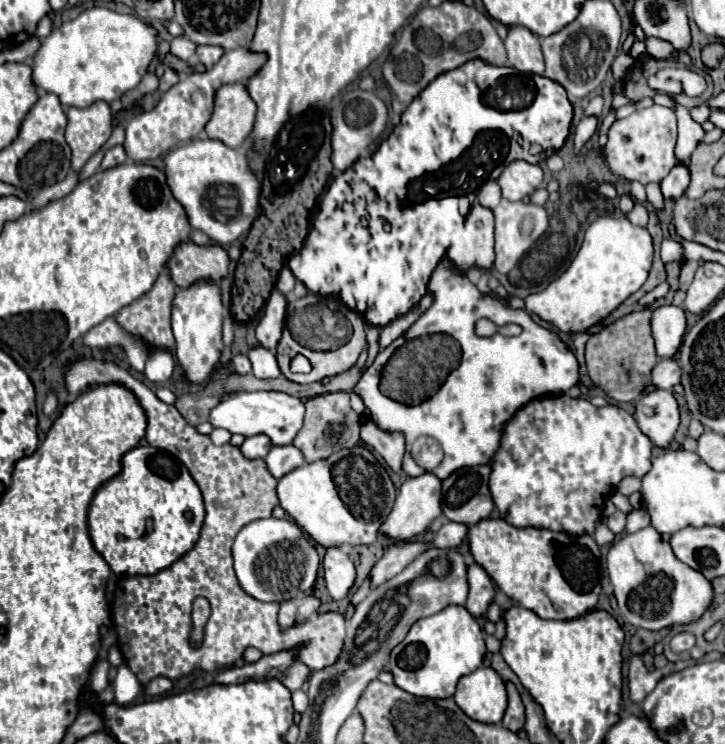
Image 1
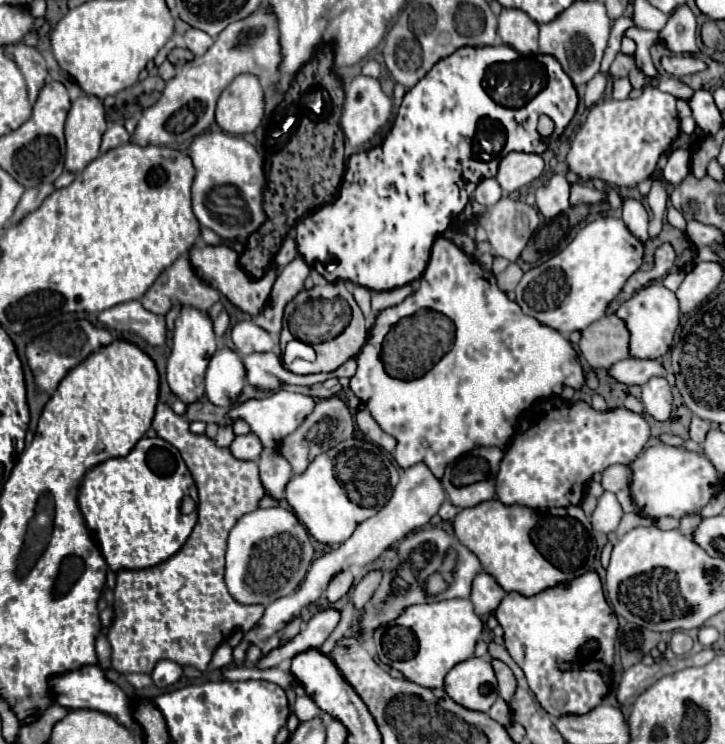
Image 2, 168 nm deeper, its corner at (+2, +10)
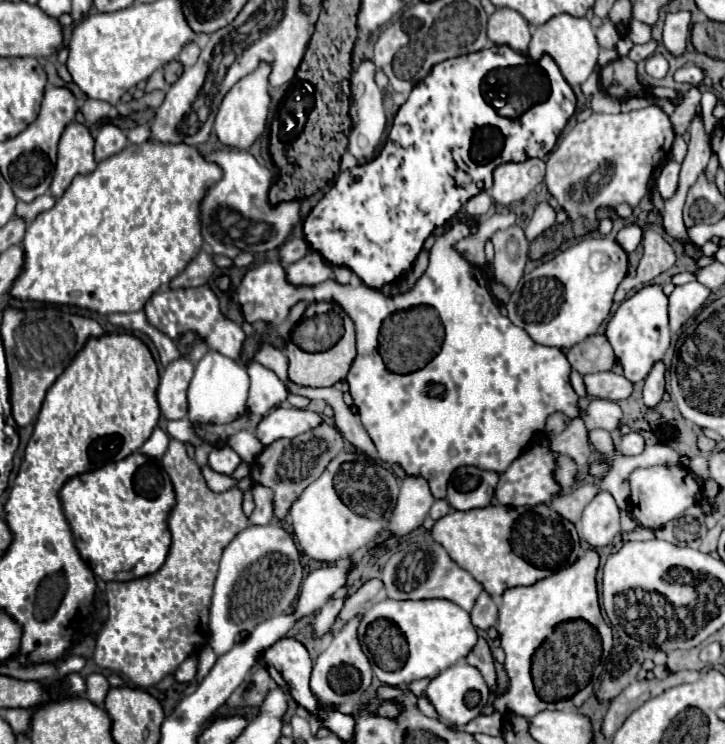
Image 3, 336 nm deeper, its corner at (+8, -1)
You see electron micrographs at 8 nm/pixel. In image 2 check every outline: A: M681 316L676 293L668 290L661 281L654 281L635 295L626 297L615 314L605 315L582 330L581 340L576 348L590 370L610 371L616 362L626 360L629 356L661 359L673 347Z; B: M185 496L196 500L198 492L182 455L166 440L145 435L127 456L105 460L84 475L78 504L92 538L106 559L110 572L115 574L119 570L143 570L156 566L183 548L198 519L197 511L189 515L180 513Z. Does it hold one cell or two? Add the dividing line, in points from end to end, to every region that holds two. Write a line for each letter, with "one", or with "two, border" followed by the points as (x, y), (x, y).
A: two, border (615, 314), (625, 323), (629, 331), (629, 353), (631, 355)
B: one

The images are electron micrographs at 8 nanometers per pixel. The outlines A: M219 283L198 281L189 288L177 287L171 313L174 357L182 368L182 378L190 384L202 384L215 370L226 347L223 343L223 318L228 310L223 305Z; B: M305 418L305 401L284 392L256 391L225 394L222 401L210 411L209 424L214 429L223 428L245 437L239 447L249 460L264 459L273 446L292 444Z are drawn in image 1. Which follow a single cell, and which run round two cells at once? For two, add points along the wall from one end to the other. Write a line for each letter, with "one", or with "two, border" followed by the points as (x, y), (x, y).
A: one
B: two, border (245, 438), (262, 433), (273, 445)

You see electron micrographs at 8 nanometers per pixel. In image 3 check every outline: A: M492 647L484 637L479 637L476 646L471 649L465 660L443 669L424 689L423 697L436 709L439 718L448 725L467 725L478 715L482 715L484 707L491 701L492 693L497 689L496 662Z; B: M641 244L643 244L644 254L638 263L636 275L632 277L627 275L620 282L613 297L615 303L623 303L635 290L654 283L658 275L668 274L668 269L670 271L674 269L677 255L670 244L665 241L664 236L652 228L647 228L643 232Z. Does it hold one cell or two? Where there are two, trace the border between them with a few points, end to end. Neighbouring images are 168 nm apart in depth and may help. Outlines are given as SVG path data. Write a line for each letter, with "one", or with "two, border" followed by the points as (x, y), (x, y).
A: two, border (465, 659), (479, 672), (492, 692)
B: one

